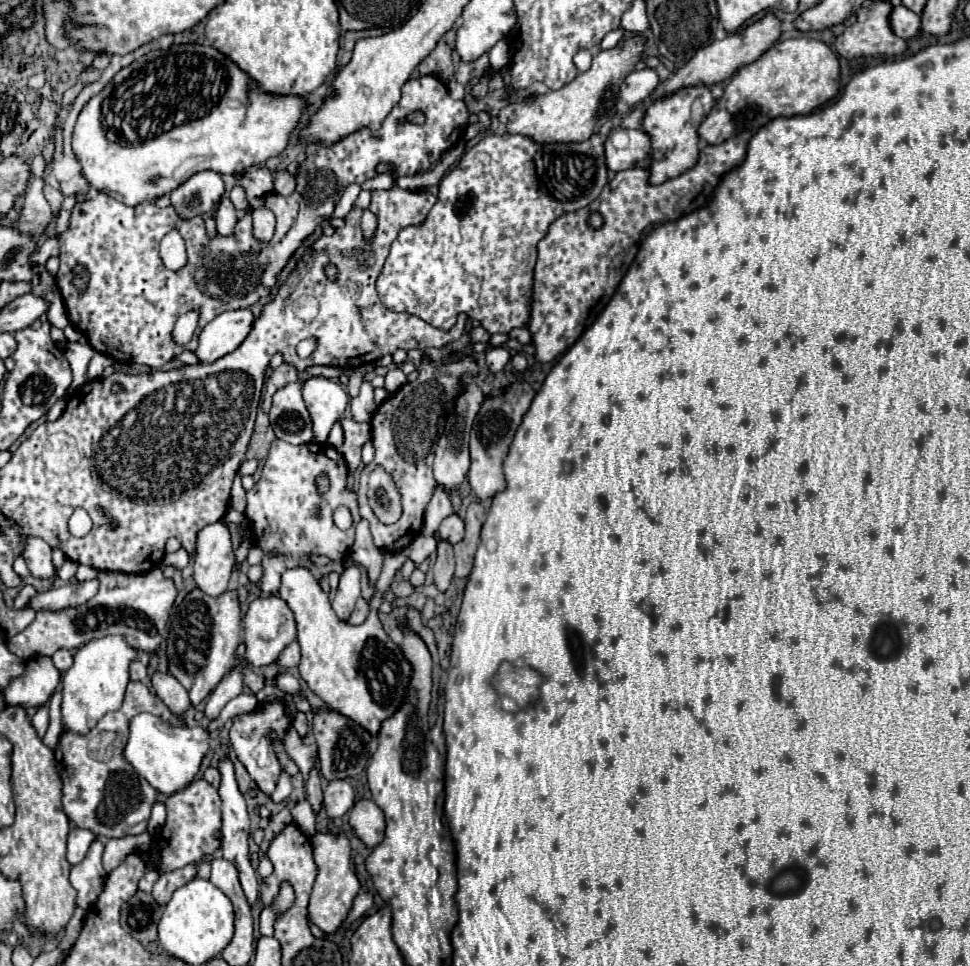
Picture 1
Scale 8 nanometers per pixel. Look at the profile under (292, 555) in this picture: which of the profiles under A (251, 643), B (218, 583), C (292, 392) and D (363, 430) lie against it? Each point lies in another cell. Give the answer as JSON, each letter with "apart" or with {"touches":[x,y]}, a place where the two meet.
{"A":{"touches":[270,593]},"B":"apart","C":{"touches":[291,443]},"D":{"touches":[345,461]}}

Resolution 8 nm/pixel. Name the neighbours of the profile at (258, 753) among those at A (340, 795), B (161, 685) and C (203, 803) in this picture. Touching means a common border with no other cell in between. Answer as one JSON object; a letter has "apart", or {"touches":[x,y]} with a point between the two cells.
{"A":"apart","B":"apart","C":"apart"}

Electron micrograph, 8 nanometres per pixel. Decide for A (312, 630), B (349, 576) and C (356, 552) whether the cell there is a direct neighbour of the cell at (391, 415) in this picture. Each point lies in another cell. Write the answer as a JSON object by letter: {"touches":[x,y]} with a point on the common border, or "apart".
{"A":{"touches":[393,552]},"B":"apart","C":{"touches":[371,535]}}

